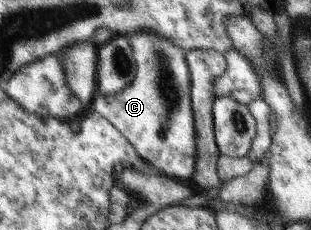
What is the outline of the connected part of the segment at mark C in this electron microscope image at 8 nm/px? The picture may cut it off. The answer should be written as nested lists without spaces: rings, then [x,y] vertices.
[[[136,32],[127,36],[131,41],[133,57],[137,63],[135,76],[119,92],[108,95],[96,93],[92,102],[93,109],[117,127],[146,163],[152,164],[160,173],[168,177],[192,183],[198,171],[200,153],[196,151],[198,131],[196,131],[192,105],[191,87],[194,83],[191,79],[191,70],[184,63],[187,51],[153,32]]]

